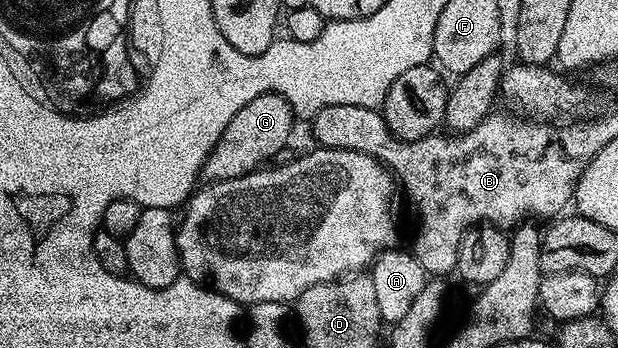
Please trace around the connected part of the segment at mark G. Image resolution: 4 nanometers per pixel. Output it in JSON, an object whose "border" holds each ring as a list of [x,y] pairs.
{"border":[[[262,94],[257,96],[257,100],[249,100],[249,104],[245,104],[245,108],[241,108],[237,116],[229,120],[225,132],[221,132],[221,140],[217,140],[213,152],[205,160],[202,177],[212,183],[255,173],[264,164],[270,163],[274,154],[286,148],[295,125],[295,113],[280,94]]]}

